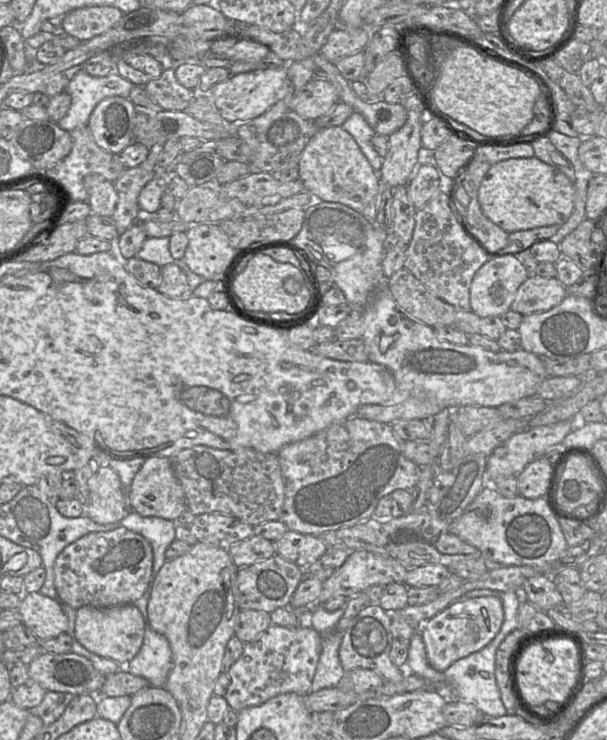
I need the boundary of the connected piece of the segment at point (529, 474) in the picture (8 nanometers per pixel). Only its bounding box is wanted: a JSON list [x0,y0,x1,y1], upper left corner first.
[518,458,552,499]

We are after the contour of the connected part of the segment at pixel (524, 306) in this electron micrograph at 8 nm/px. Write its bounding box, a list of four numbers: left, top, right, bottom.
[510,277,567,316]

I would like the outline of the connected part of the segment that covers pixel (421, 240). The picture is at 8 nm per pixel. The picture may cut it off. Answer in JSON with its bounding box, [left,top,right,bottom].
[404,192,489,311]

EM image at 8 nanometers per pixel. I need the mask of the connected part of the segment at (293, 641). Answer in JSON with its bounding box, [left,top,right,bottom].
[224,624,322,712]

